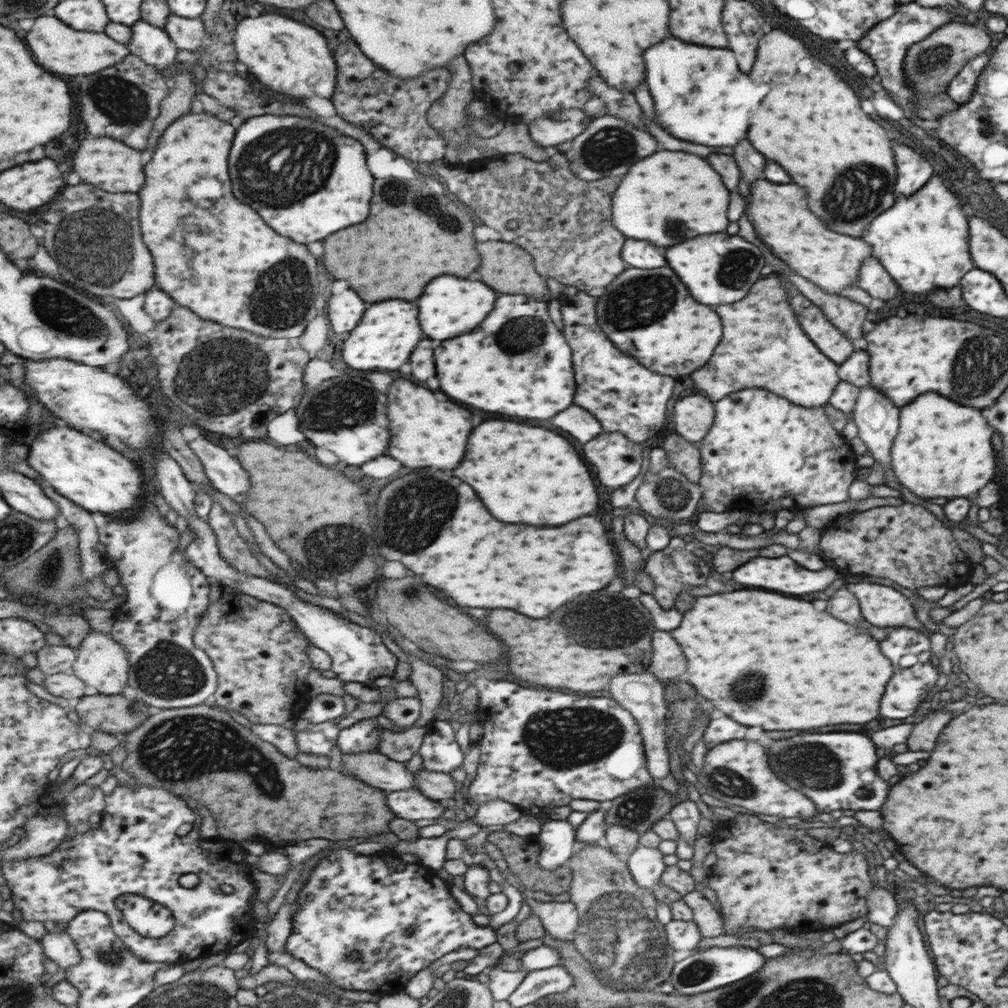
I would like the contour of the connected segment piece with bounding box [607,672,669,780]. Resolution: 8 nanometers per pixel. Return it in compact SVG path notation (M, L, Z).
M649 672L645 674L617 674L613 678L613 684L607 688L607 692L625 708L633 718L637 720L643 736L643 746L645 746L645 758L647 758L647 770L653 778L665 778L669 776L669 760L667 760L667 704L663 700L663 684L657 682L655 676Z

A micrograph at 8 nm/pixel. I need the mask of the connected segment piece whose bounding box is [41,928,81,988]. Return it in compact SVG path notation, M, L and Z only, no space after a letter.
M53 928L45 938L41 938L41 944L43 944L43 950L49 954L49 958L61 966L59 974L53 976L49 982L49 988L53 988L53 986L57 986L59 980L63 980L63 982L67 980L67 972L71 966L81 964L81 952L79 952L75 938L67 930L57 932Z

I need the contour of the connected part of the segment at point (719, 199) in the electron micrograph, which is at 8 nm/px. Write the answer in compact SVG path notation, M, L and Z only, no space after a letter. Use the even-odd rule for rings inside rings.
M661 150L653 154L653 158L637 162L637 166L633 166L633 170L629 170L625 178L621 178L621 186L617 186L617 198L613 198L613 222L617 222L615 228L621 230L625 238L645 240L655 246L673 246L699 234L713 234L725 230L727 200L727 188L721 184L719 174L705 160L685 152Z

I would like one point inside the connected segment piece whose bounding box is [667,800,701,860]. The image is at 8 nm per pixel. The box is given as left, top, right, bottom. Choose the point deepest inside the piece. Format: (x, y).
(685, 816)

